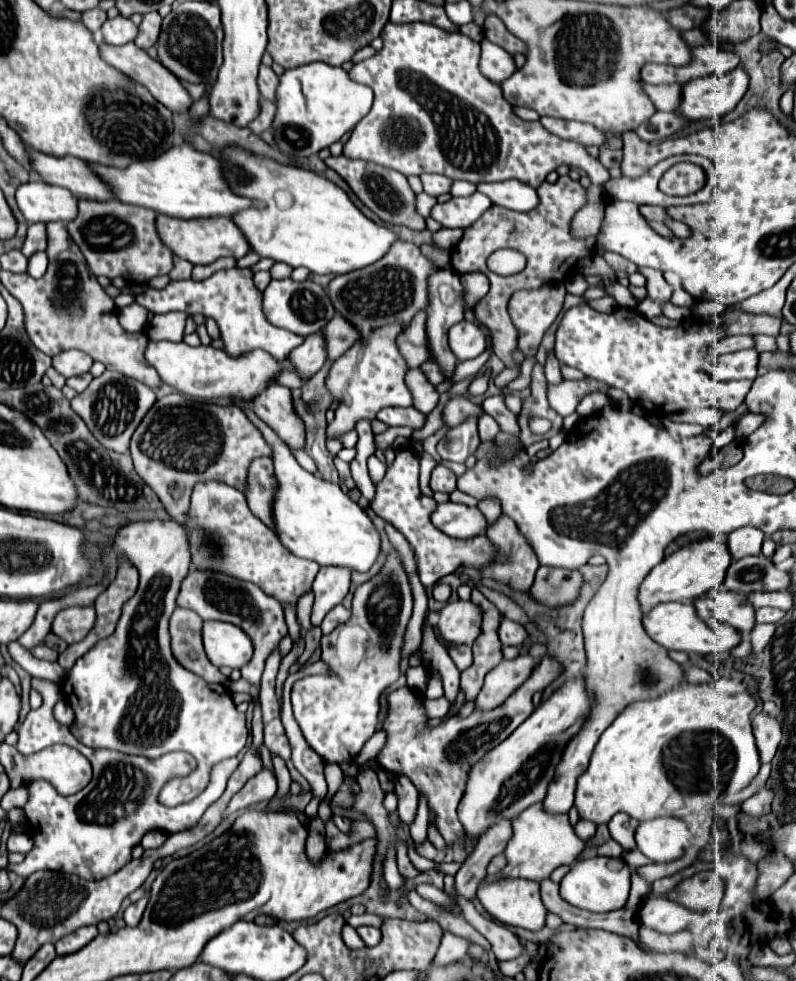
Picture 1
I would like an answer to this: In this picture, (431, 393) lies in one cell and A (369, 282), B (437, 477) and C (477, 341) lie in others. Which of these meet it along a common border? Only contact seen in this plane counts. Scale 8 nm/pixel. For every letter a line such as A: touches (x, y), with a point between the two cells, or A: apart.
A: touches (409, 387)
B: apart
C: apart

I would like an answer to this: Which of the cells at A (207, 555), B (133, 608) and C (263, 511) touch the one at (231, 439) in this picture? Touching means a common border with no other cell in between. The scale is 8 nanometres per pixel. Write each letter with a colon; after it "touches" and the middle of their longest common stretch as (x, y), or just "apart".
A: touches (207, 480)
B: touches (177, 522)
C: touches (250, 465)

